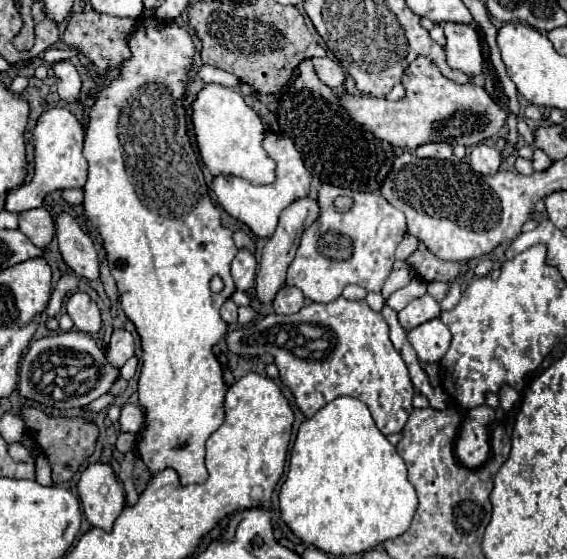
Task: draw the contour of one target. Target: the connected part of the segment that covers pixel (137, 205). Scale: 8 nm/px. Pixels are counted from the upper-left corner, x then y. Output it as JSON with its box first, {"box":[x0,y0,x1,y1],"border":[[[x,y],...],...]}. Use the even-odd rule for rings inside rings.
{"box":[84,17,238,485],"border":[[[140,17],[136,29],[132,31],[132,37],[128,37],[128,47],[132,51],[130,59],[122,63],[120,75],[108,85],[108,89],[100,91],[100,95],[96,97],[96,101],[88,113],[88,125],[86,125],[86,137],[84,137],[84,157],[88,159],[88,181],[84,185],[84,211],[104,239],[108,267],[110,267],[110,273],[118,287],[120,305],[122,305],[126,317],[134,323],[136,333],[140,337],[140,345],[142,345],[142,357],[140,357],[142,369],[140,369],[140,379],[138,379],[138,399],[140,399],[140,407],[144,407],[146,425],[138,433],[138,443],[136,443],[138,455],[144,461],[150,475],[156,475],[164,469],[174,469],[180,477],[180,485],[192,485],[192,483],[204,483],[208,479],[208,471],[204,467],[204,443],[224,423],[224,393],[228,391],[228,385],[224,383],[222,365],[218,363],[212,347],[220,339],[224,339],[228,333],[228,325],[220,317],[220,307],[228,297],[232,297],[232,293],[236,289],[234,281],[230,277],[230,263],[236,257],[238,247],[234,243],[232,231],[222,227],[222,221],[220,221],[222,213],[212,203],[212,199],[208,195],[208,185],[204,181],[202,167],[198,163],[198,155],[196,155],[196,151],[192,147],[192,139],[188,135],[184,99],[186,99],[186,79],[188,79],[188,73],[192,69],[194,55],[196,55],[192,35],[188,33],[186,27],[178,25],[176,21],[160,21],[156,17]],[[216,275],[224,281],[222,293],[210,291],[210,281]]]}

